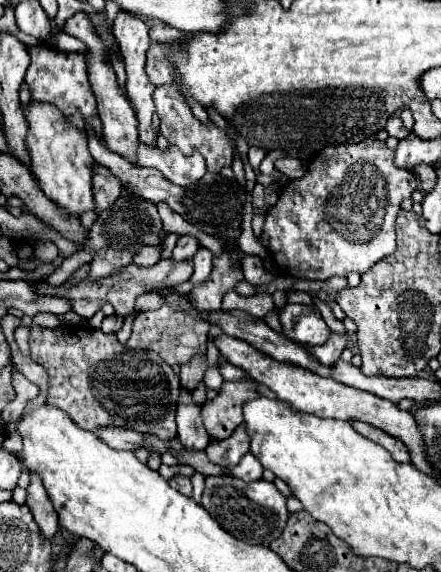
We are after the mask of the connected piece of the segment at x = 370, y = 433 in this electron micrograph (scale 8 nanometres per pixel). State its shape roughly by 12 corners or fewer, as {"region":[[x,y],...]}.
{"region":[[353,422],[361,436],[381,444],[397,462],[411,462],[405,444],[365,422]]}

